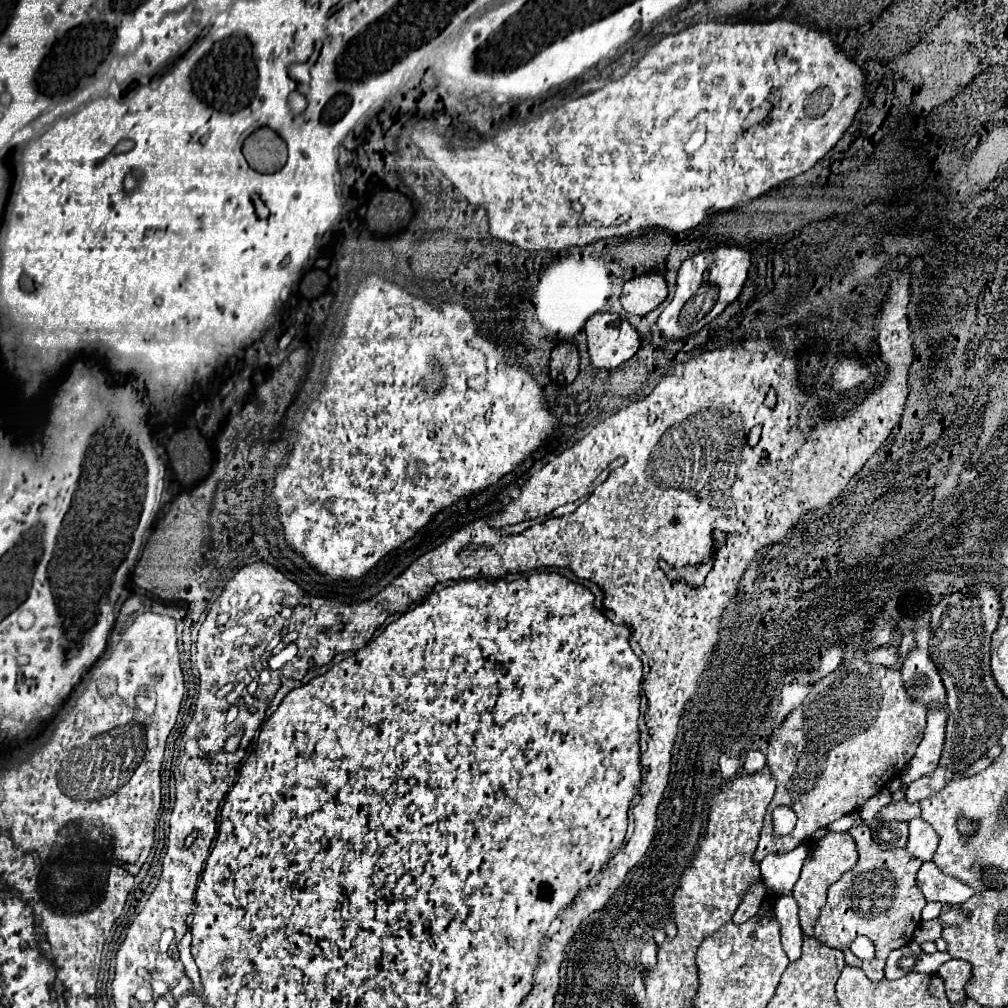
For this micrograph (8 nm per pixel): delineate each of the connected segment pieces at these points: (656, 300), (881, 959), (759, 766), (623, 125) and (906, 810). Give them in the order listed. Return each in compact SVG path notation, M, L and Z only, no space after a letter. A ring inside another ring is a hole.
M648 273L626 281L620 303L628 315L646 315L658 307L668 295L666 281L658 273Z
M854 825L850 827L850 833L858 845L860 861L852 871L828 887L826 905L820 909L820 917L814 923L814 937L828 947L842 949L846 955L846 965L860 967L872 983L878 983L884 981L884 963L890 951L910 943L916 925L920 923L920 911L926 905L926 899L916 885L916 873L922 861L908 855L906 849L882 851L876 841L872 841L870 829L866 825ZM858 935L866 935L874 941L874 961L862 961L850 953L850 943Z
M750 751L746 755L746 761L744 761L744 771L746 773L758 773L766 767L766 755L762 751Z
M776 19L768 23L714 23L714 21L698 23L680 33L664 37L632 69L632 64L625 64L625 62L630 62L627 60L630 60L631 57L626 55L631 54L631 51L627 51L619 60L607 67L608 85L604 82L601 87L600 82L600 87L595 85L598 91L592 91L584 97L568 101L566 105L554 111L546 111L544 115L540 115L534 121L528 121L526 125L516 125L516 127L510 127L508 131L500 131L496 137L484 141L482 145L474 149L450 149L442 143L442 139L434 131L428 131L428 129L418 131L412 137L418 143L418 147L426 153L426 157L430 157L436 163L438 171L442 171L472 205L486 207L488 219L490 219L490 235L494 239L514 243L524 251L542 251L542 249L562 251L570 245L586 245L586 243L606 239L606 237L630 237L638 229L644 229L644 227L666 227L672 233L682 233L686 229L696 227L698 223L702 223L708 215L716 211L728 211L744 201L752 201L754 197L766 193L768 189L780 185L782 181L792 179L808 171L810 167L814 167L816 161L822 159L836 145L842 133L852 125L854 115L864 95L864 71L852 59L848 59L848 55L838 51L830 35L812 31L788 19ZM814 91L816 91L816 115L810 115L806 111L806 101L808 101L808 95L812 95ZM756 107L770 109L770 111L762 123L752 125L750 129L744 129L742 127L744 119Z
M898 801L898 803L890 803L886 807L880 809L880 815L876 819L880 821L908 821L920 815L920 807L918 803L906 803L906 801Z

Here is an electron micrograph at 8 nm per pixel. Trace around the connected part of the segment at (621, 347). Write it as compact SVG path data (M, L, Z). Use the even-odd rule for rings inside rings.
M596 313L586 327L588 355L594 367L614 369L628 361L640 347L636 329L616 313Z

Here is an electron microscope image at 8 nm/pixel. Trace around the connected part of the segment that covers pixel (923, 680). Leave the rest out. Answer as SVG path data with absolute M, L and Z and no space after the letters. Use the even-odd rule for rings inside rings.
M912 649L902 665L902 681L912 699L920 699L924 705L940 703L946 705L944 683L924 649Z

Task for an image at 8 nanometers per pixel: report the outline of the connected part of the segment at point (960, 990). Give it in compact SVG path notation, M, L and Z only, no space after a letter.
M950 959L938 969L938 975L946 981L946 995L950 1003L964 1003L968 999L964 987L972 979L972 965L962 959Z

